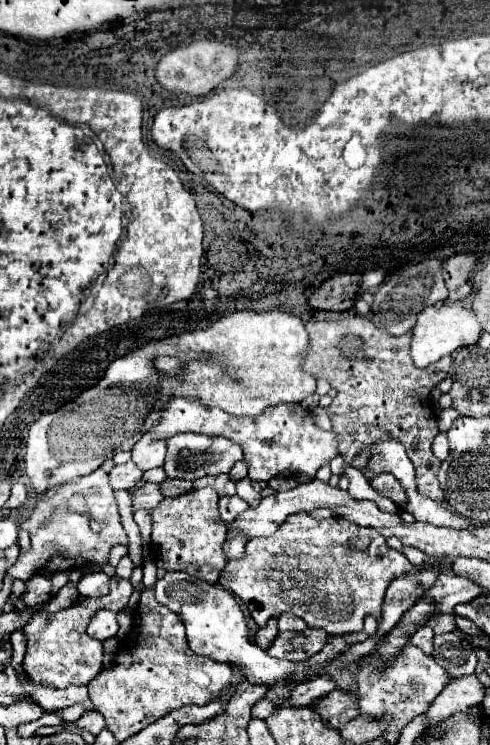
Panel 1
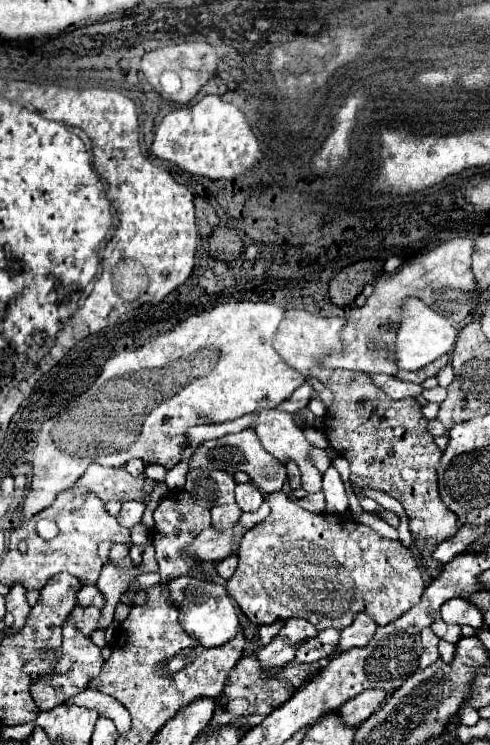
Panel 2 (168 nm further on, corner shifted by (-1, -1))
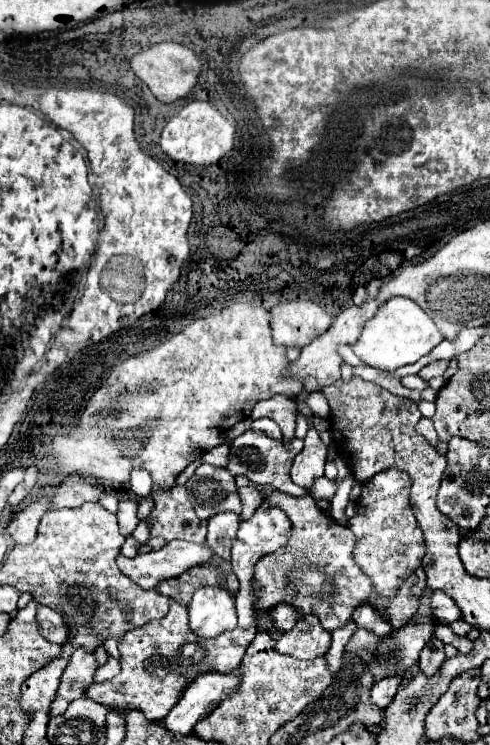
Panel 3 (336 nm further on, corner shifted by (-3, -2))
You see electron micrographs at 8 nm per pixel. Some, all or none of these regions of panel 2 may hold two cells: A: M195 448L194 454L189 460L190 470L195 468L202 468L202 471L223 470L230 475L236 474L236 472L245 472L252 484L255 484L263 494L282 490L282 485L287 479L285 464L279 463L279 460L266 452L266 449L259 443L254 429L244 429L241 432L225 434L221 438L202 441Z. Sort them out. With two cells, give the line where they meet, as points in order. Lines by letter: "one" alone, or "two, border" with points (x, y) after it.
A: one

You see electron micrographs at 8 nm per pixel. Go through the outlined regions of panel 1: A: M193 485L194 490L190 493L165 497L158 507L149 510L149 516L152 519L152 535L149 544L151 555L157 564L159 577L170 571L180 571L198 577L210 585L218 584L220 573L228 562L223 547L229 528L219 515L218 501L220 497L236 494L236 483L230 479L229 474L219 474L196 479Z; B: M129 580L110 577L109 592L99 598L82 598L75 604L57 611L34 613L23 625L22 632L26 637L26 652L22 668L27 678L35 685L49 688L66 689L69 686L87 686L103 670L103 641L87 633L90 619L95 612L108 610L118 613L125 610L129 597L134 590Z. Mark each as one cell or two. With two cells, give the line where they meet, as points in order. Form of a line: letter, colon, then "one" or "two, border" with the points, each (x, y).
A: two, border (194, 489), (207, 485), (220, 496)
B: one

